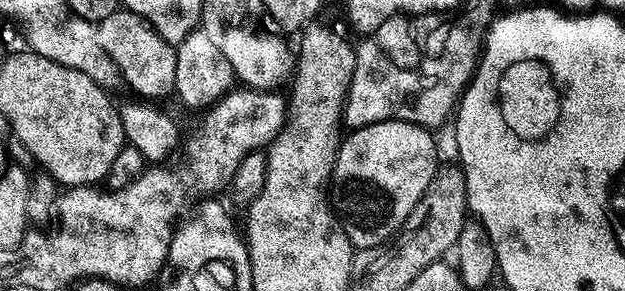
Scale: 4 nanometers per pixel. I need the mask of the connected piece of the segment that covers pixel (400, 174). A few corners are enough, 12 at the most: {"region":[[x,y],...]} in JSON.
{"region":[[350,129],[327,197],[358,251],[383,245],[439,169],[434,131]]}

